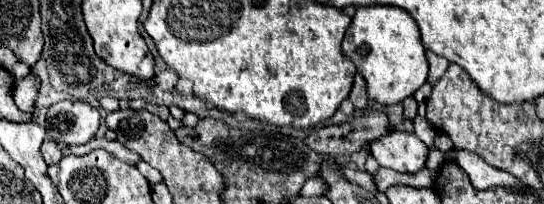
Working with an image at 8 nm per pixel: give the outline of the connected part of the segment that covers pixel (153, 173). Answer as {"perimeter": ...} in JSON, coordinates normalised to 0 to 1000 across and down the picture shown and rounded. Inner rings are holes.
{"perimeter":[[[256,794],[252,804],[252,824],[256,824],[256,843],[278,892],[278,902],[289,902],[289,892],[300,892],[300,873],[292,863],[292,843],[281,824],[281,814],[274,814],[270,794]]]}

